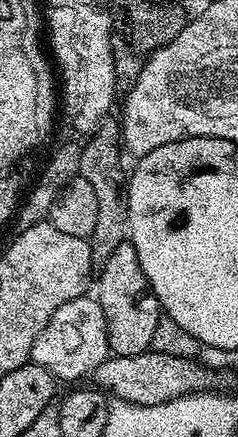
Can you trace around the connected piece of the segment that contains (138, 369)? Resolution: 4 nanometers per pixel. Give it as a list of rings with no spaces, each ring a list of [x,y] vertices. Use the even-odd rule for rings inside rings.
[[[148,351],[141,355],[129,355],[128,357],[108,356],[106,361],[102,361],[96,367],[93,374],[93,380],[96,381],[94,384],[100,390],[110,394],[112,398],[120,401],[138,405],[156,405],[184,397],[186,393],[206,390],[207,382],[214,381],[216,374],[208,372],[198,360],[187,355],[174,357],[175,355],[171,351]]]

